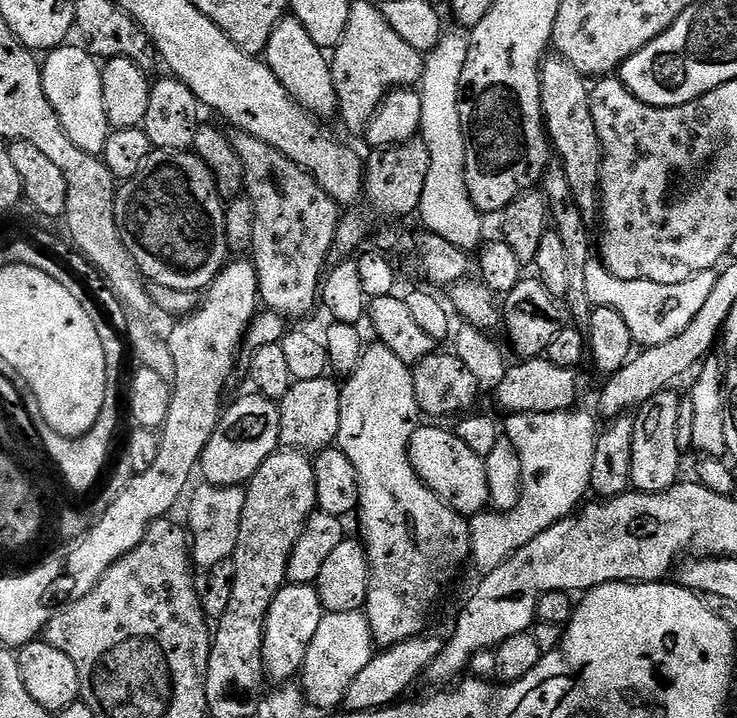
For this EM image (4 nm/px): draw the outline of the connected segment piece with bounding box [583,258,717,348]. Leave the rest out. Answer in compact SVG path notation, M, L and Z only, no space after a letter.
M599 259L586 262L586 290L583 295L590 298L596 308L618 310L626 326L630 326L630 334L637 345L653 348L662 342L670 342L692 322L702 306L706 306L706 298L710 298L710 290L714 290L717 273L715 271L694 274L686 282L677 284L659 284L645 280L623 280L610 274Z

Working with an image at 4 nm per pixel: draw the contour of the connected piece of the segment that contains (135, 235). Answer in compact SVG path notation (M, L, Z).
M191 150L187 152L169 152L159 158L161 160L157 162L156 168L149 167L143 172L139 172L133 180L123 181L119 185L116 193L116 221L118 222L120 237L126 246L126 250L130 250L136 267L139 268L144 280L151 282L157 288L199 293L201 290L207 289L208 285L212 283L212 279L224 269L224 265L229 263L230 260L230 249L226 242L226 222L224 221L226 204L225 201L220 199L220 191L216 189L216 176L210 170L210 166L206 166L206 162L202 158L198 158L195 152Z

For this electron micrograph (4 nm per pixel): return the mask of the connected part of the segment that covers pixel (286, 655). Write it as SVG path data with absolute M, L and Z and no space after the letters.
M289 584L278 590L274 602L270 602L268 617L264 623L264 670L276 682L288 682L299 677L306 662L306 650L318 634L318 622L325 616L324 607L315 584Z

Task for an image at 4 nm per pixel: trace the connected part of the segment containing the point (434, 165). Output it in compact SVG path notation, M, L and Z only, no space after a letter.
M457 24L447 25L438 44L425 57L423 78L420 83L422 98L420 138L430 154L430 173L426 176L426 187L422 192L422 202L418 213L419 219L422 218L425 224L423 227L427 231L438 234L439 237L445 238L454 246L467 252L475 251L473 249L481 245L483 241L482 220L484 220L483 215L474 206L473 200L469 196L469 190L465 186L465 136L461 128L459 92L470 36L469 29Z

